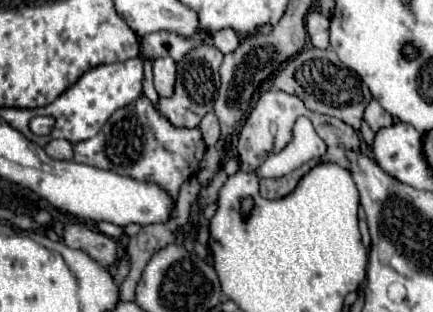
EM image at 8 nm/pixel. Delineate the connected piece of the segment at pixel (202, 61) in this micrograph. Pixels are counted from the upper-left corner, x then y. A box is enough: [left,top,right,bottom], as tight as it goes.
[158,44,224,126]

